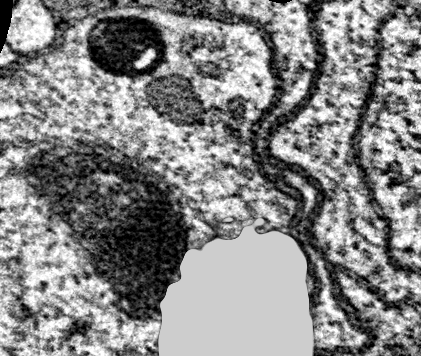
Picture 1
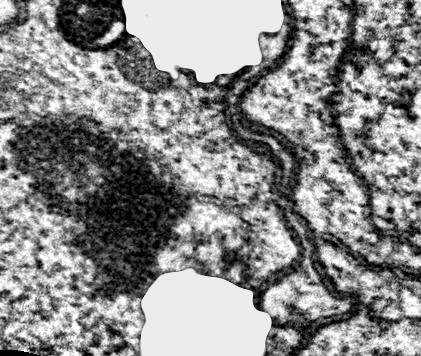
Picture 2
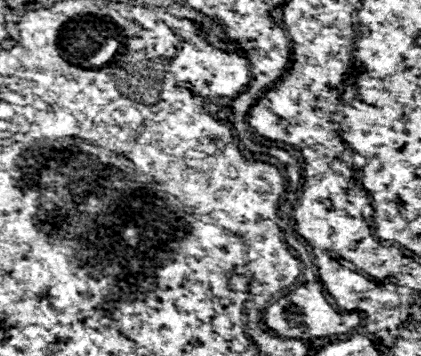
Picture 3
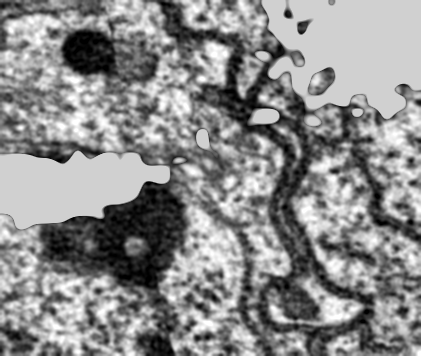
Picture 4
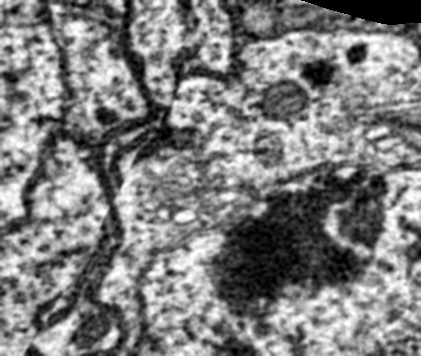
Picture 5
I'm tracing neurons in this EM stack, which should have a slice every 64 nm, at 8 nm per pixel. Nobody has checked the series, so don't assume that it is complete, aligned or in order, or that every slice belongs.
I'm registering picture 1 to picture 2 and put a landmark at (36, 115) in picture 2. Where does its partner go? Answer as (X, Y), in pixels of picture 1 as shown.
(58, 139)

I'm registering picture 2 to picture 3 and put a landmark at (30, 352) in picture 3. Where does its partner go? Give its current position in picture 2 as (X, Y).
(26, 327)

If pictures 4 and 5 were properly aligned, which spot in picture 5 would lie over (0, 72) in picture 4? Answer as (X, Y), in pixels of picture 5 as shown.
(402, 98)

